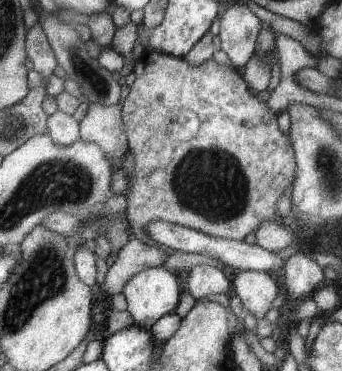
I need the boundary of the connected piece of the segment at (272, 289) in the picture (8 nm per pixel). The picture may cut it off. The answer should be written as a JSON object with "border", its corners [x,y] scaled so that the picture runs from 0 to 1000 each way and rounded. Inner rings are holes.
{"border":[[[699,730],[678,760],[678,787],[711,814],[716,844],[769,857],[813,798],[813,765],[772,730]]]}

